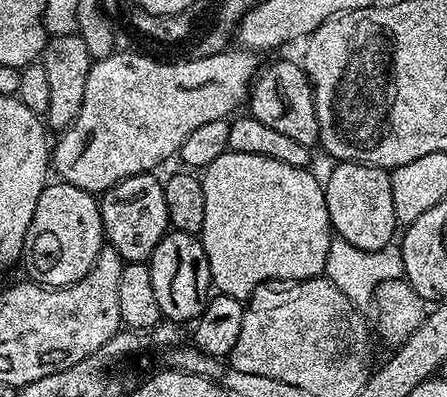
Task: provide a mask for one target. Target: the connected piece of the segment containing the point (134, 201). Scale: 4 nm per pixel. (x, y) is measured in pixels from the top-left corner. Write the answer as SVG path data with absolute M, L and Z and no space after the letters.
M152 173L126 177L99 196L107 246L113 247L125 263L147 263L152 258L158 241L162 241L162 237L170 230L164 184L159 178L156 180L156 177Z

